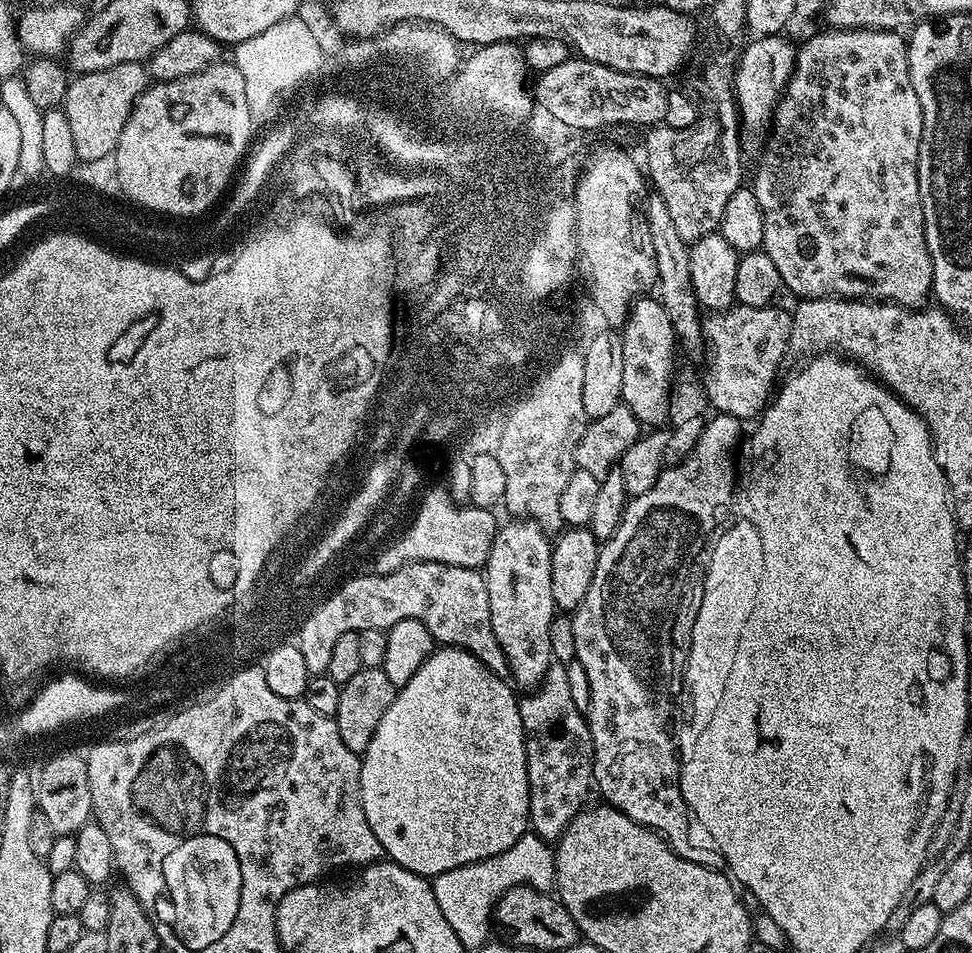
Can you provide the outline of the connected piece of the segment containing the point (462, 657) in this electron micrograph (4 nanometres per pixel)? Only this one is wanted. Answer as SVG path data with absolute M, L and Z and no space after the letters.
M455 646L437 647L432 656L426 658L426 662L422 662L418 674L414 674L414 678L410 678L410 682L406 682L406 686L397 691L390 710L382 714L382 722L378 722L374 738L370 738L370 746L362 753L360 797L362 810L366 810L366 822L370 822L374 838L382 842L385 857L391 863L401 864L406 870L417 872L419 876L431 878L446 870L454 870L458 866L473 864L510 850L510 846L514 846L518 838L522 838L530 828L528 822L530 786L526 774L526 746L520 717L520 702L513 685L505 677L494 674L482 662L478 662L478 658L474 658L474 654L470 654L468 649Z

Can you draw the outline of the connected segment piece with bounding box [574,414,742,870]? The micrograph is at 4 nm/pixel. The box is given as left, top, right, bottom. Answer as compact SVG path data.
M727 414L713 417L713 420L704 420L698 446L690 450L681 464L665 467L658 482L654 482L646 494L638 494L627 501L621 524L609 540L603 541L594 582L590 582L586 598L582 598L574 612L578 617L578 662L590 681L590 706L586 715L594 742L592 779L595 791L600 791L608 799L605 801L626 814L626 818L634 818L634 822L663 836L683 860L720 870L725 867L721 852L688 840L684 804L680 804L680 792L676 792L676 760L672 760L672 744L668 744L668 735L664 732L668 708L674 703L672 623L684 592L680 579L699 554L704 539L711 534L716 524L716 511L733 503L734 485L738 480L736 459L742 440L741 421Z

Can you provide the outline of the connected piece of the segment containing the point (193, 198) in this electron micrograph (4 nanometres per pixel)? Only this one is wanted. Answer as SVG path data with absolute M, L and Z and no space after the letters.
M217 62L181 80L153 83L136 100L126 126L122 126L122 138L118 138L114 153L121 193L132 192L136 201L167 212L207 213L211 204L217 199L216 204L229 191L254 140L254 127L242 74L235 63L224 63Z

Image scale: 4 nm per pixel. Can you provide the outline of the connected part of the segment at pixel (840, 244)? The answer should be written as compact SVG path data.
M837 28L835 30L823 30L817 36L812 36L804 45L796 48L796 69L792 72L790 82L786 86L784 95L776 104L776 110L772 113L772 123L766 139L763 141L764 153L756 164L756 177L750 181L752 193L758 198L758 207L762 209L762 234L764 242L762 251L774 262L778 269L780 283L788 288L800 300L813 300L823 296L842 296L846 300L870 300L873 302L887 302L901 304L904 308L923 308L929 303L932 296L932 259L930 250L926 246L926 234L924 233L924 215L922 214L922 198L918 190L918 146L922 142L922 102L918 102L918 90L914 90L914 82L910 82L910 70L908 69L908 45L905 37L900 32L883 32L882 30L870 30L869 28Z

